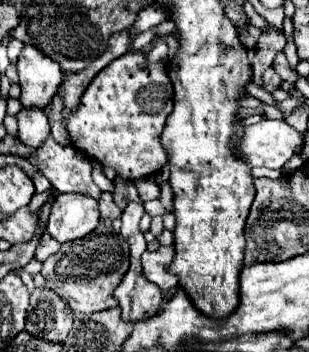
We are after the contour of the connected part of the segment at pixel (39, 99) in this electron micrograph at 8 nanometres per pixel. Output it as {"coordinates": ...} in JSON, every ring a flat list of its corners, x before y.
{"coordinates":[[25,46,17,60,23,108,47,108,61,86,61,68,33,46]]}

